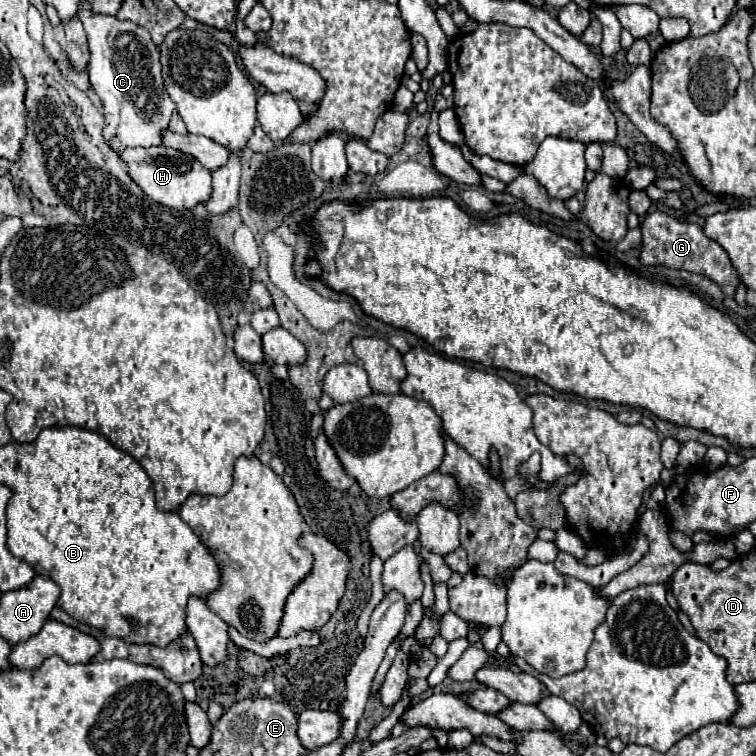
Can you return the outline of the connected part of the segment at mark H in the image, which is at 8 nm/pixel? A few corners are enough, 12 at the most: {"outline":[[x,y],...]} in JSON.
{"outline":[[169,147],[121,151],[131,179],[157,203],[211,199],[211,171]]}

